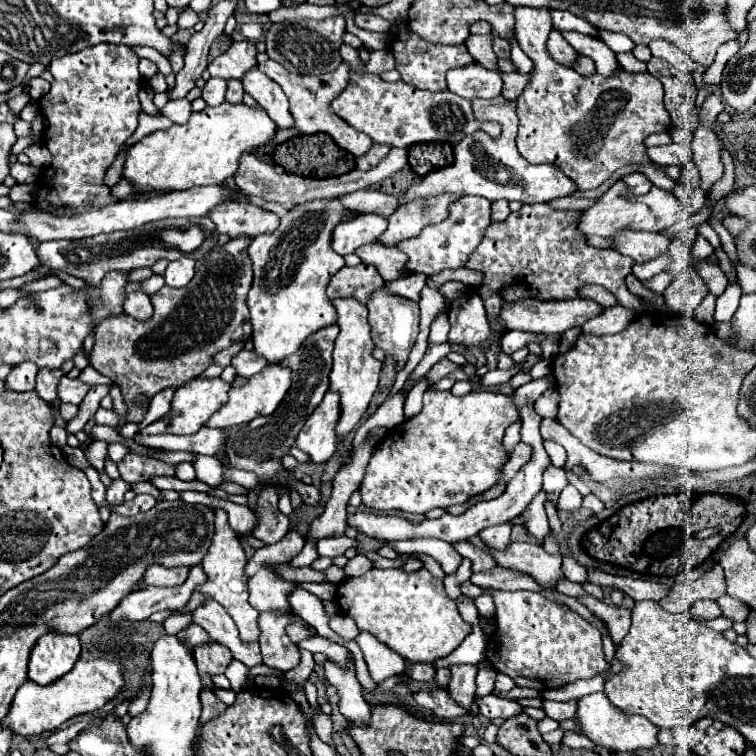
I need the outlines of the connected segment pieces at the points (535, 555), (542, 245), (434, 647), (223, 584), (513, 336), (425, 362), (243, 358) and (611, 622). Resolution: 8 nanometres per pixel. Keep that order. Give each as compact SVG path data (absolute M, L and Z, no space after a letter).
M475 535L473 539L467 539L467 541L473 543L477 549L489 553L497 561L499 567L529 573L539 585L555 587L555 581L559 577L563 577L561 555L549 555L543 551L541 545L509 543L509 547L505 547L505 549L495 549L495 547L489 547L483 539L479 539L479 535Z
M537 203L523 205L505 221L493 221L487 227L483 241L469 257L467 267L485 273L483 285L477 289L485 299L487 319L493 329L503 331L495 319L505 301L519 301L523 297L547 301L575 299L577 289L587 283L603 285L619 299L619 305L627 309L641 309L633 311L637 315L643 313L643 301L625 287L625 277L631 273L635 261L613 249L595 249L585 245L585 237L575 229L577 215L577 211L553 211L545 203Z
M425 567L413 573L407 573L405 569L371 569L361 577L349 577L337 587L337 603L341 611L357 623L359 629L369 631L411 663L433 663L441 657L447 657L471 633L471 623L463 621L455 599L447 597L443 581L433 577Z
M215 511L215 535L213 535L213 543L201 563L201 567L205 567L205 573L209 575L207 583L203 583L201 587L197 587L197 591L193 593L193 597L189 599L191 603L187 603L185 609L174 610L175 613L189 613L193 611L193 607L199 605L199 601L205 597L211 597L215 599L217 603L221 603L225 607L225 611L231 615L231 619L235 621L237 629L239 629L239 635L241 635L241 641L243 643L253 643L259 639L261 631L257 627L257 611L249 605L247 597L249 597L249 591L247 591L247 575L245 575L245 553L243 553L243 547L237 539L237 533L231 531L229 523L227 523L227 513L225 511Z
M507 331L505 337L503 337L503 353L511 355L515 353L517 349L525 347L529 341L537 341L537 335L535 333L523 333L523 331Z
M428 341L427 353L425 357L421 359L421 363L415 367L415 373L417 373L417 381L443 357L447 357L451 353L451 345L449 342L443 344L433 344Z
M239 351L233 359L231 359L231 365L235 367L237 375L243 375L243 377L253 377L257 375L265 365L269 365L263 357L259 357L255 351Z
M595 597L589 599L587 607L607 623L607 629L611 633L613 643L619 643L629 629L629 621L631 621L631 611L627 607L619 607L619 605L605 605L603 601L597 601Z

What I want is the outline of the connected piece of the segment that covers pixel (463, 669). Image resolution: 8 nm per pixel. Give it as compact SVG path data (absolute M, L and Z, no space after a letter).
M453 665L451 667L453 679L447 687L449 697L463 707L467 713L471 713L471 705L475 699L475 675L477 667L475 665Z

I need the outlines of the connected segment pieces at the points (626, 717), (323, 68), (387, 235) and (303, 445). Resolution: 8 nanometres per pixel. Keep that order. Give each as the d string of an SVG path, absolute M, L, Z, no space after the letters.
M591 693L591 695L581 697L577 701L575 721L577 721L577 733L585 735L587 739L591 739L599 747L631 753L635 749L643 749L643 747L649 749L649 747L657 745L657 737L655 735L657 735L659 729L653 723L649 723L645 717L629 715L629 713L613 707L613 703L609 703L605 693Z
M341 15L311 21L301 19L299 23L271 23L265 29L265 45L269 59L281 63L287 71L299 73L299 75L323 75L329 71L335 71L337 65L341 65L339 47L343 45L343 33L345 33L345 19Z
M439 195L429 201L413 201L409 205L399 207L391 217L389 217L389 227L387 231L379 237L379 241L387 247L393 247L395 243L417 237L419 231L427 223L437 223L443 221L447 215L447 205L453 203L453 195Z
M325 393L325 399L317 405L317 411L307 419L299 431L295 445L309 455L309 465L327 463L335 453L335 423L339 421L339 395Z

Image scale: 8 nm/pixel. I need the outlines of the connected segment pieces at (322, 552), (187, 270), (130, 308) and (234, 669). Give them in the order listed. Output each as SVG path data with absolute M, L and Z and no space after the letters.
M331 537L331 539L321 539L317 543L317 551L319 551L319 557L337 557L337 555L343 555L349 547L357 545L355 539L349 539L349 537Z
M181 257L177 261L171 261L167 271L165 271L165 285L181 289L185 285L189 285L189 281L193 279L195 273L195 261L189 257Z
M141 291L131 293L125 299L125 313L133 315L139 321L149 321L149 317L153 315L153 307L151 307L149 297L145 293L141 293Z
M233 659L225 671L225 676L231 683L231 689L237 694L244 691L245 680L247 679L249 668L240 661Z

